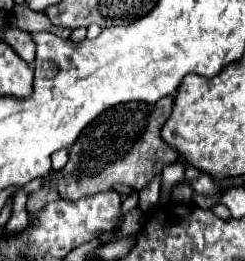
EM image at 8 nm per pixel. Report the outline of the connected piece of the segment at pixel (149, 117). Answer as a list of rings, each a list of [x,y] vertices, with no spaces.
[[[164,97],[154,105],[134,101],[104,111],[76,139],[66,167],[62,171],[50,171],[42,177],[42,187],[56,189],[66,201],[78,201],[96,193],[114,191],[114,185],[118,183],[142,191],[156,175],[162,173],[164,165],[172,165],[178,159],[178,151],[160,137],[162,125],[168,121],[170,111],[172,97]]]

